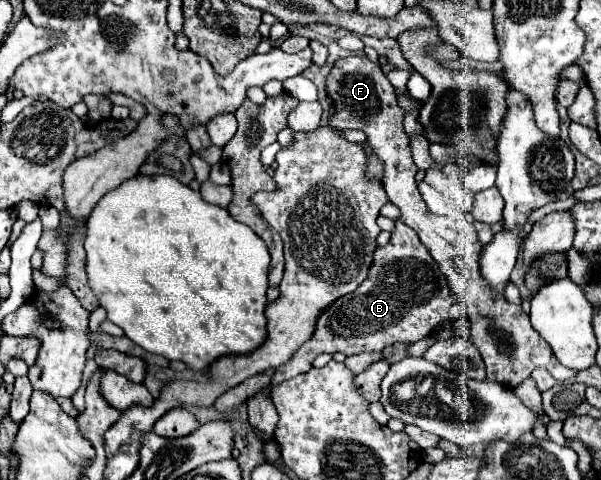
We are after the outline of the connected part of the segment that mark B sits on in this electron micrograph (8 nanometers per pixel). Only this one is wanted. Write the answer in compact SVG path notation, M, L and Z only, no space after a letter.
M398 220L390 242L382 248L376 248L374 262L362 286L324 310L324 314L318 318L314 336L304 342L284 366L276 370L272 386L308 372L312 368L312 360L318 354L344 352L350 356L360 352L382 352L394 342L418 342L428 336L436 324L444 320L458 320L462 316L466 316L464 306L448 288L446 278L440 274L418 234Z

